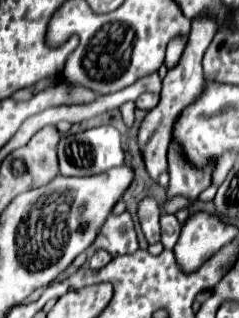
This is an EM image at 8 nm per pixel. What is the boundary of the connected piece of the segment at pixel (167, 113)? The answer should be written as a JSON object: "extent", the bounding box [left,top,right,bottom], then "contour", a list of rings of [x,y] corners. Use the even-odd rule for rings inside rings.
{"extent":[137,19,217,183],"contour":[[[195,19],[195,23],[191,23],[189,43],[187,43],[181,59],[175,67],[171,67],[167,71],[167,75],[163,79],[163,91],[161,91],[159,105],[155,109],[147,111],[147,115],[143,117],[143,121],[139,125],[137,145],[143,153],[145,169],[155,183],[159,181],[159,175],[167,171],[167,151],[169,151],[169,143],[171,143],[171,125],[173,125],[175,117],[181,113],[183,107],[187,107],[187,103],[195,101],[205,87],[205,79],[203,79],[203,71],[201,71],[201,59],[203,59],[205,49],[211,43],[215,31],[217,31],[217,27],[215,27],[215,23],[211,23],[211,19]]]}

